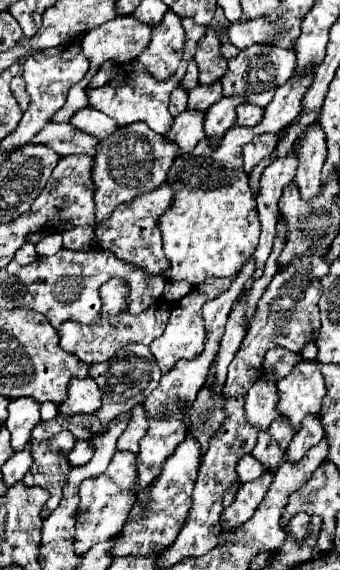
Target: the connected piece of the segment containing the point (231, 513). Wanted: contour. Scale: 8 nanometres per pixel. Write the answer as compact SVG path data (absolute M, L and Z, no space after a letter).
M265 472L261 478L241 484L237 498L233 500L233 506L227 506L221 514L221 528L233 530L237 526L243 526L265 498L265 490L269 490L269 482L273 482L273 474Z

